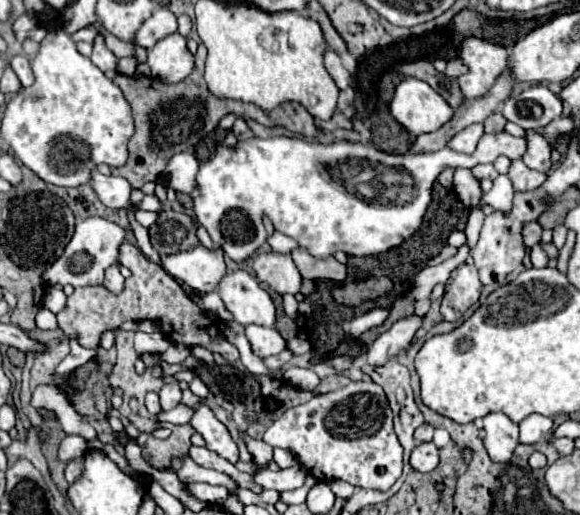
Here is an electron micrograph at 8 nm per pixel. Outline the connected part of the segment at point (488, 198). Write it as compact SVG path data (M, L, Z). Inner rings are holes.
M497 176L493 180L493 188L487 194L483 194L481 202L493 206L499 212L509 212L513 206L513 194L515 192L513 192L511 180L507 176Z

